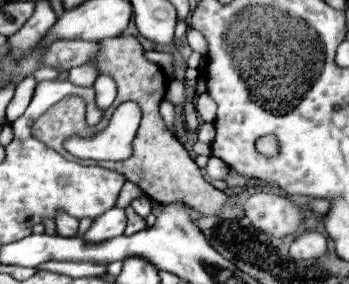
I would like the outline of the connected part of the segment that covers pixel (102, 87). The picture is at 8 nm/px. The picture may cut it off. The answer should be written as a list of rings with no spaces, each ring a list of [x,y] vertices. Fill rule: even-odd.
[[[100,74],[96,84],[94,84],[94,90],[96,90],[96,102],[102,110],[106,110],[116,98],[116,82],[112,76]]]

